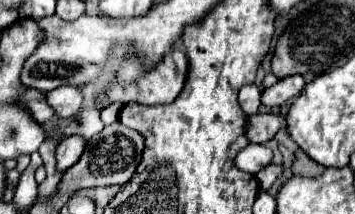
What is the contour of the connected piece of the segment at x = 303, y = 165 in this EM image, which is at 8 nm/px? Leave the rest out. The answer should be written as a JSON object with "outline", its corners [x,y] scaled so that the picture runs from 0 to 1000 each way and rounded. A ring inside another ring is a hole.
{"outline":[[[837,706],[820,799],[825,818],[848,818],[848,827],[893,827],[910,808],[910,780],[887,762],[876,734],[865,734],[854,706]]]}

